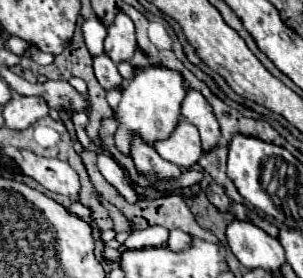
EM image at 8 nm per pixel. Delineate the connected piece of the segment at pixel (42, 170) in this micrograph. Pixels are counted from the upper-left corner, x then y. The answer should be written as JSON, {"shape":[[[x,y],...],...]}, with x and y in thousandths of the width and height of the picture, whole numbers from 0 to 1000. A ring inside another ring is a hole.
{"shape":[[[63,540],[69,568],[56,576],[76,626],[122,647],[142,676],[208,698],[208,705],[254,705],[261,691],[261,633],[254,619],[208,576],[122,561],[102,540]]]}

